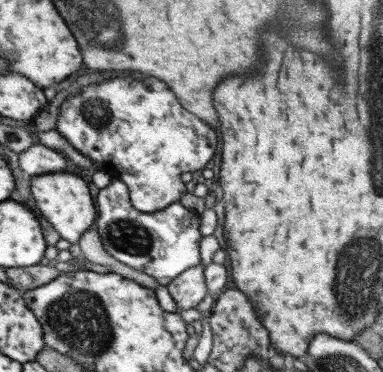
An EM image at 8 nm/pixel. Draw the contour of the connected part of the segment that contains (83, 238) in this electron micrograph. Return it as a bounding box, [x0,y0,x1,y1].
[77,229,158,290]

